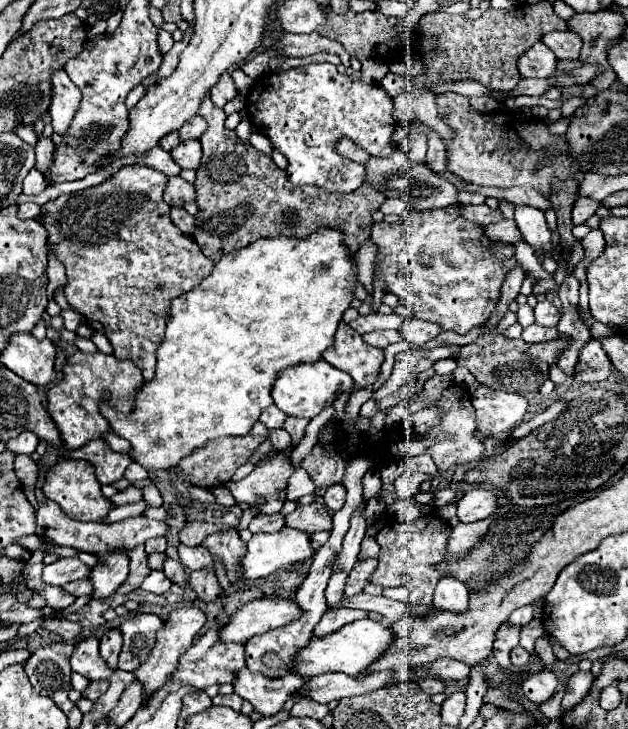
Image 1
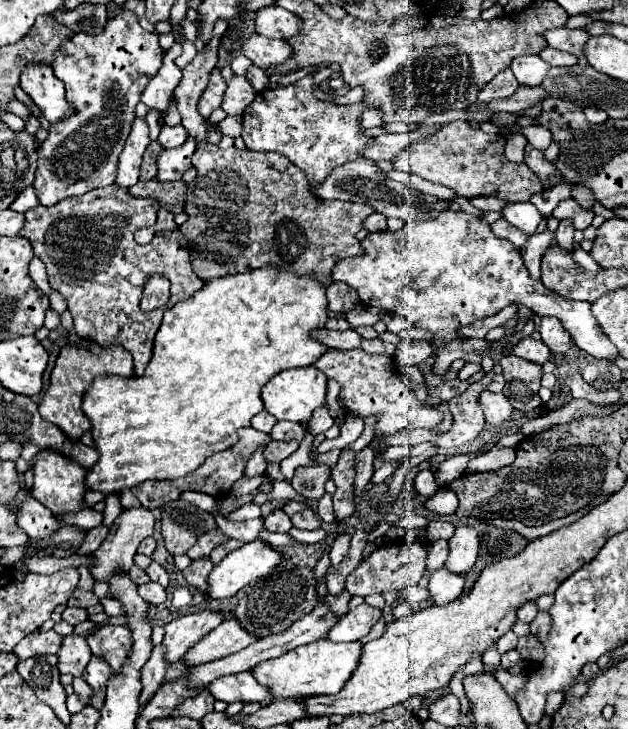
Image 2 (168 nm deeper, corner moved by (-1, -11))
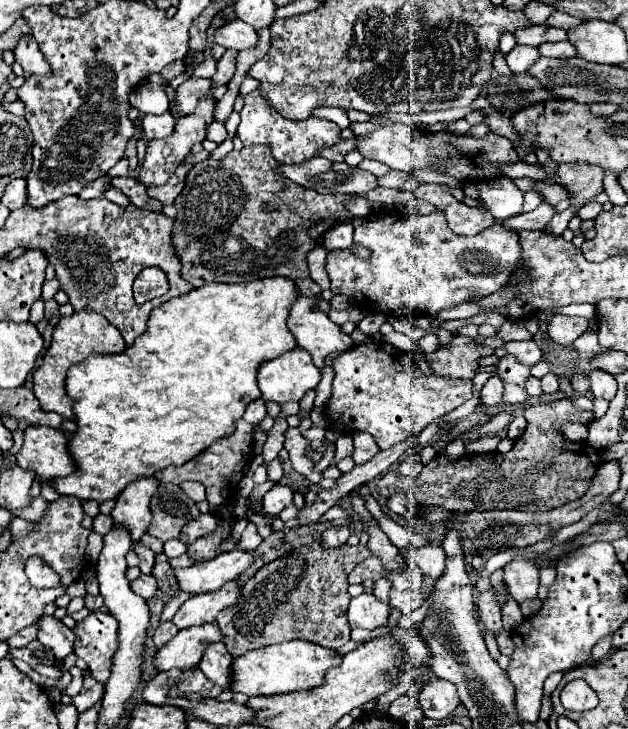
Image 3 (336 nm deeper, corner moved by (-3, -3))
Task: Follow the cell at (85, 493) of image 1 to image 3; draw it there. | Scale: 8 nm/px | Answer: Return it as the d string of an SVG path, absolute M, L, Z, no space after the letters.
M26 427L24 445L16 461L26 471L36 473L42 483L70 475L76 469L76 461L72 461L72 453L68 451L66 433L52 427Z

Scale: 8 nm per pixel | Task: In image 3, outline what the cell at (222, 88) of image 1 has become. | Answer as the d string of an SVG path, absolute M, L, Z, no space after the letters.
M190 77L186 83L182 83L176 89L176 111L180 111L182 115L188 115L192 111L196 111L196 103L200 103L200 99L204 95L208 95L212 89L212 81L210 79L200 79L200 77Z

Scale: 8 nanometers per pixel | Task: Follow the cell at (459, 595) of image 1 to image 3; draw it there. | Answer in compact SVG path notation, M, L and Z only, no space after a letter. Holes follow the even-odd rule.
M424 545L424 547L418 547L410 553L410 561L416 563L422 573L426 577L430 577L432 581L438 581L440 575L444 575L444 549L442 547L430 547L430 545ZM422 553L422 555L418 555Z

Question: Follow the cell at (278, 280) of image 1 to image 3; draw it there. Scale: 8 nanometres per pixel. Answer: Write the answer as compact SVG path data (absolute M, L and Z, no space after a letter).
M280 277L254 279L254 281L238 283L238 285L208 283L200 289L192 289L190 293L170 299L168 303L162 303L160 307L152 309L152 315L148 319L148 329L144 331L144 335L140 335L140 339L136 339L134 347L128 347L126 351L116 353L116 355L92 355L84 363L78 363L72 369L68 369L66 391L74 399L74 413L76 413L76 423L78 423L78 431L72 433L68 447L70 447L70 453L72 453L78 469L64 479L62 477L54 479L50 485L56 487L64 495L74 495L82 501L94 499L94 501L102 503L106 499L116 497L128 483L132 483L140 477L152 477L156 471L162 471L168 465L184 465L184 463L192 461L196 455L200 455L200 451L208 449L210 443L216 443L216 439L232 435L232 427L234 427L236 419L242 419L248 403L252 403L252 401L256 401L256 397L260 397L260 391L256 385L256 375L258 375L260 365L280 357L282 353L298 349L294 335L286 327L286 317L288 317L292 303L296 301L296 297L300 297L300 295L296 295L296 283L292 283L292 279L280 279Z

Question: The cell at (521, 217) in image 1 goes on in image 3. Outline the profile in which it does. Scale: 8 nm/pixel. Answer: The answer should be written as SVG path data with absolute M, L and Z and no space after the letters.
M496 177L480 181L478 191L480 191L480 201L484 201L488 211L496 219L508 219L522 213L524 193L514 185L512 179Z

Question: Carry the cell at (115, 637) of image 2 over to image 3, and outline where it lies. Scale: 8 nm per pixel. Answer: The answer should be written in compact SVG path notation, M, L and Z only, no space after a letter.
M92 611L84 621L76 623L74 633L76 633L74 653L86 661L86 665L90 667L96 681L106 683L108 677L110 677L112 655L114 655L114 651L118 647L118 623L116 623L116 617L112 613L108 613L108 611Z

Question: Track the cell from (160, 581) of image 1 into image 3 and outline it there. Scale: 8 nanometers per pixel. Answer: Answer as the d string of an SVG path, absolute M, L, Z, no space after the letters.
M140 575L136 581L132 581L132 589L144 597L144 599L150 599L156 595L158 591L158 581L154 575Z

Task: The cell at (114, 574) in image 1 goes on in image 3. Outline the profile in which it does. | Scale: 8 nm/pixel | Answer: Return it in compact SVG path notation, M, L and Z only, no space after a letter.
M142 477L130 483L118 495L116 507L112 509L114 525L126 527L132 543L138 543L140 537L148 531L148 525L152 521L150 499L156 493L156 487L158 487L158 481L154 477Z

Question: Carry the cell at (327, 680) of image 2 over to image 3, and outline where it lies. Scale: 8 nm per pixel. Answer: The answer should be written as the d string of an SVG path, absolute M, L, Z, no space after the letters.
M304 639L276 643L272 647L262 647L250 653L244 653L234 659L232 673L234 683L232 691L244 695L278 695L278 693L292 693L292 691L308 691L312 687L320 687L324 683L324 675L328 669L336 667L344 655L336 649L316 647L316 643L304 643Z

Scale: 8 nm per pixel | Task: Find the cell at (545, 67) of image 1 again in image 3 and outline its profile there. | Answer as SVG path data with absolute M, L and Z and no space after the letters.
M516 45L508 55L506 55L506 63L514 73L526 73L528 67L532 67L532 63L536 63L536 59L540 57L536 47L528 47L528 45Z

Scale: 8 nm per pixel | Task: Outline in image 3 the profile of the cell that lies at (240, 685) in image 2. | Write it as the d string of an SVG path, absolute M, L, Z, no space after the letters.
M212 643L206 647L206 653L198 667L214 685L228 689L232 685L232 661L234 657L226 651L224 643Z

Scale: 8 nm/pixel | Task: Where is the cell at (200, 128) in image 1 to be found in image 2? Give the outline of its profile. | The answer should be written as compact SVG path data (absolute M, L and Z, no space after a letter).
M162 125L160 135L158 135L158 143L162 147L178 147L186 141L186 137L188 137L188 133L186 133L184 127L180 127L180 125L176 125L176 127Z

